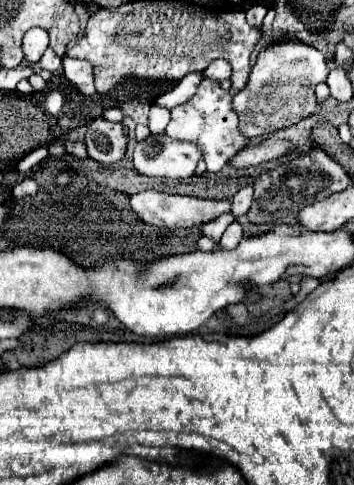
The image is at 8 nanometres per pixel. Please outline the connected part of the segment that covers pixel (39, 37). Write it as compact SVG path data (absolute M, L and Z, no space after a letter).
M32 28L28 30L22 41L25 59L29 62L29 66L47 82L52 75L42 75L42 70L38 62L48 45L48 34L41 28Z

